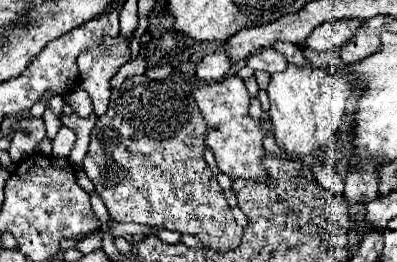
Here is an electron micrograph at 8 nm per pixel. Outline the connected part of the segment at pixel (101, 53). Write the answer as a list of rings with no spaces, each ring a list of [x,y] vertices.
[[[114,36],[106,38],[98,48],[88,48],[78,56],[78,70],[82,80],[82,88],[90,94],[94,112],[102,116],[110,102],[110,78],[118,72],[118,68],[130,60],[130,42],[134,36]]]

